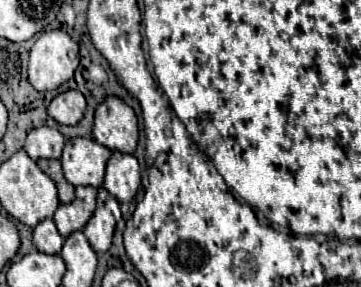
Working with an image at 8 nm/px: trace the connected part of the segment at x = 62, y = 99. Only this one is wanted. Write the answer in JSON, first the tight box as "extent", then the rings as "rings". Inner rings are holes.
{"extent":[48,90,86,126],"rings":[[[68,90],[64,94],[58,94],[48,106],[48,114],[58,124],[66,124],[66,126],[78,124],[82,120],[84,110],[86,110],[86,100],[80,90]]]}

